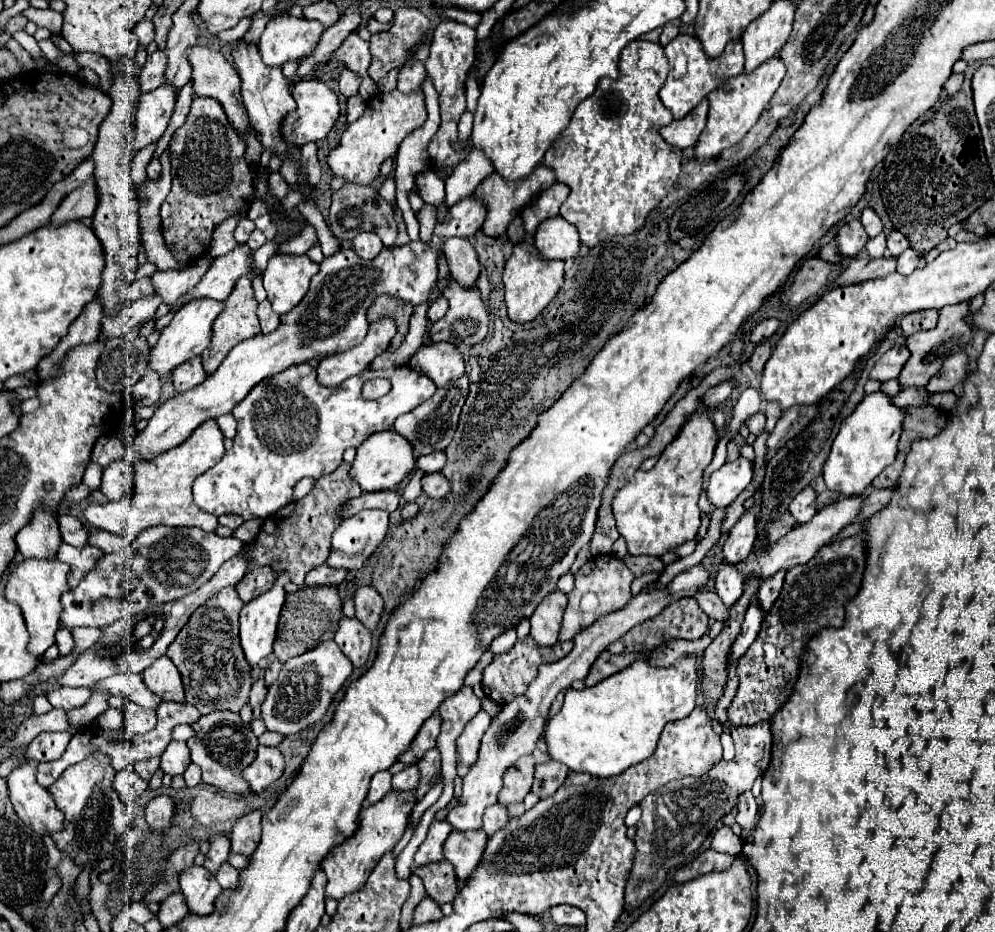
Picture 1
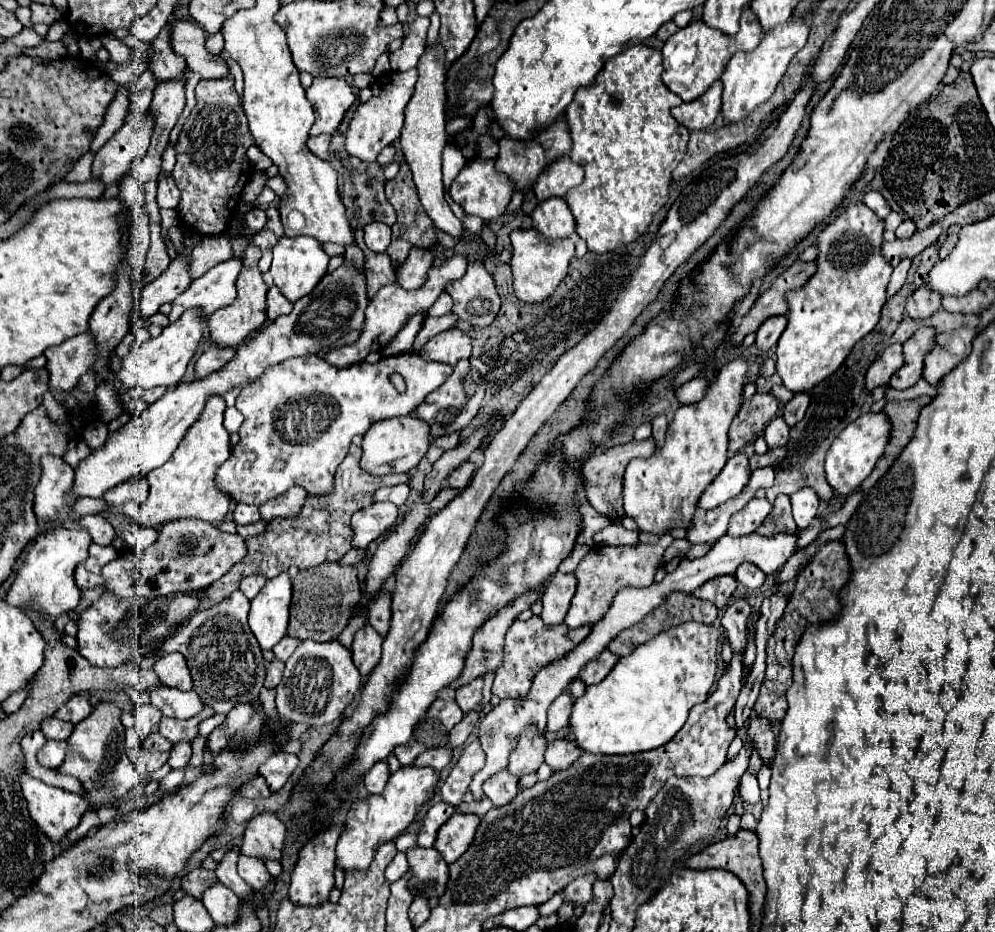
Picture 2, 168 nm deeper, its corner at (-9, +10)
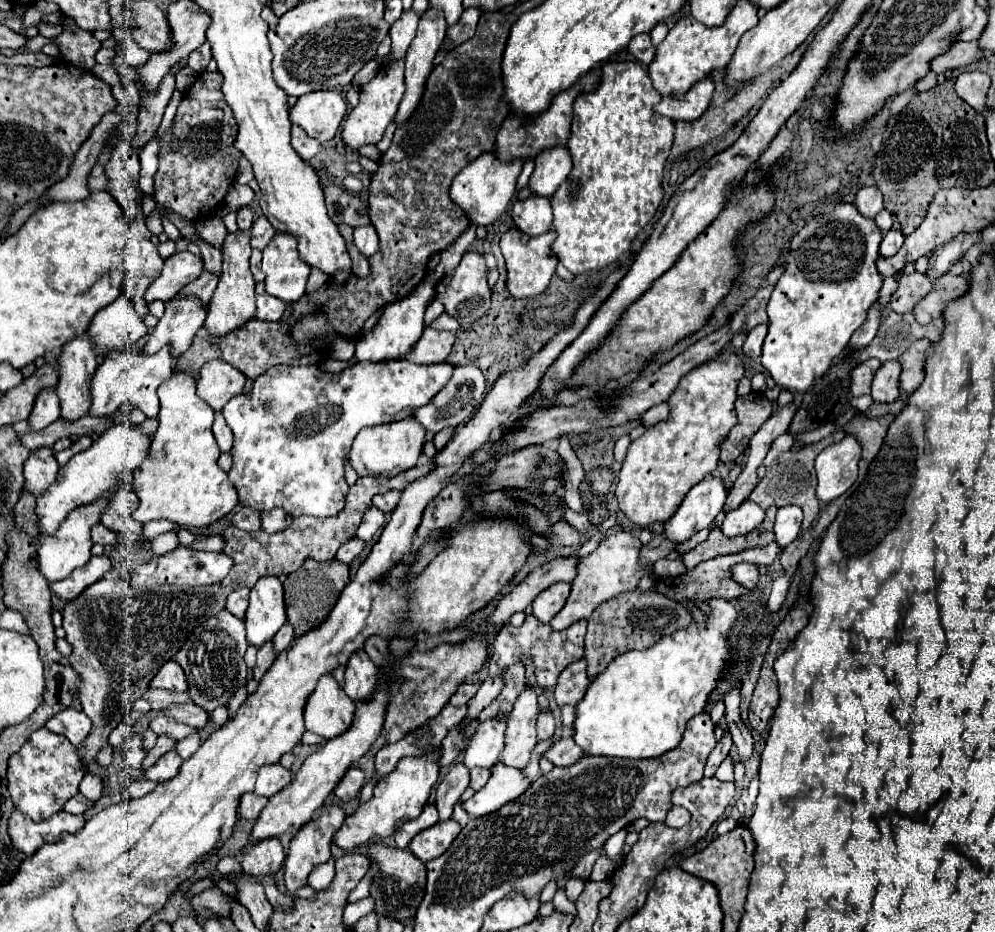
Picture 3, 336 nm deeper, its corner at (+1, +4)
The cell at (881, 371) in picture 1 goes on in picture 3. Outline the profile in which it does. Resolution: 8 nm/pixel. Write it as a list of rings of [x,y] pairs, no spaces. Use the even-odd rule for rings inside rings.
[[[868,358],[868,360],[860,362],[860,364],[852,370],[850,392],[852,392],[854,396],[870,394],[870,384],[872,384],[872,378],[874,378],[874,374],[876,374],[878,368],[880,368],[880,360],[876,360],[876,358]]]

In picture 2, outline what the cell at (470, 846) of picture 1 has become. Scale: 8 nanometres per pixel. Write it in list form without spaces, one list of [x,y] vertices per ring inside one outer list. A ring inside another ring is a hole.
[[[454,812],[452,818],[440,826],[434,848],[446,862],[454,862],[468,850],[478,824],[480,824],[478,816]]]

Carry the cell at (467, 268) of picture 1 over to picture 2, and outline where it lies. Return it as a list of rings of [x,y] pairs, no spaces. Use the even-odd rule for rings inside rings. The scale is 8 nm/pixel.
[[[440,42],[434,46],[426,46],[422,58],[418,60],[418,82],[416,90],[406,106],[406,120],[402,126],[400,134],[400,144],[404,158],[414,174],[414,184],[418,188],[420,202],[430,216],[430,220],[436,224],[436,228],[448,232],[452,238],[464,236],[464,228],[460,220],[454,216],[450,210],[446,198],[444,198],[444,188],[442,188],[442,150],[448,142],[446,134],[446,114],[444,114],[444,102],[446,102],[446,90],[444,90],[444,78],[446,78],[446,66],[444,66],[444,48]]]

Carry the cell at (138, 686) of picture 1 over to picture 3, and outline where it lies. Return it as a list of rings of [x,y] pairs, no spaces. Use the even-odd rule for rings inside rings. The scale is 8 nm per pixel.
[[[186,702],[186,704],[174,704],[170,708],[170,716],[176,720],[176,722],[182,722],[182,724],[188,724],[188,726],[194,726],[194,728],[204,728],[206,722],[208,722],[208,714],[192,704],[192,702]]]

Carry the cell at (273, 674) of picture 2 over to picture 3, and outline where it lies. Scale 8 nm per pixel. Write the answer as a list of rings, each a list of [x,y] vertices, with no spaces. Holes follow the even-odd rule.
[[[272,642],[264,644],[258,648],[258,660],[256,660],[256,668],[254,668],[254,680],[260,682],[262,676],[268,672],[268,668],[272,666],[276,654],[272,652]]]

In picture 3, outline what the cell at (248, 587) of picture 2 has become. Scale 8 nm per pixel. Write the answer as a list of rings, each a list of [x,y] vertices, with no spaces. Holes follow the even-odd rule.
[[[236,588],[226,602],[226,608],[236,616],[236,618],[244,618],[246,608],[248,608],[248,592],[250,588]]]

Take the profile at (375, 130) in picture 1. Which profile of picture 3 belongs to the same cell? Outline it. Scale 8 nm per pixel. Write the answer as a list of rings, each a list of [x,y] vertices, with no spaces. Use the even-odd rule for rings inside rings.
[[[400,60],[400,64],[392,64],[392,68],[382,68],[376,74],[376,78],[372,78],[366,86],[360,88],[360,104],[346,116],[342,124],[344,146],[358,150],[368,144],[378,144],[384,138],[388,124],[394,120],[402,94],[404,94],[404,60]]]

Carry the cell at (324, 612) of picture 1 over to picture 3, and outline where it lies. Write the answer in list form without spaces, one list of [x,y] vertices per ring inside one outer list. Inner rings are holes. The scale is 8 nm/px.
[[[306,560],[300,570],[288,574],[284,580],[284,600],[286,600],[286,616],[288,624],[294,628],[294,636],[304,636],[306,632],[318,628],[334,608],[340,592],[350,582],[348,564],[340,564],[338,560],[332,562],[316,562]]]

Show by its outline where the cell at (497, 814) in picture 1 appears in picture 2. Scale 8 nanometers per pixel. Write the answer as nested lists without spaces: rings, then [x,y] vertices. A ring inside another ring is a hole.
[[[502,770],[502,774],[494,774],[494,778],[488,778],[482,784],[482,790],[494,806],[504,806],[518,794],[518,778],[514,778],[514,774],[510,774],[508,770]]]

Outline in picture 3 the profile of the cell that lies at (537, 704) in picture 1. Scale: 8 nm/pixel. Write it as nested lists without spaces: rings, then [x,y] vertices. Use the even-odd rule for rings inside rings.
[[[494,718],[480,722],[470,736],[464,752],[464,764],[472,768],[492,768],[498,762],[498,756],[504,746],[504,722],[496,722]]]

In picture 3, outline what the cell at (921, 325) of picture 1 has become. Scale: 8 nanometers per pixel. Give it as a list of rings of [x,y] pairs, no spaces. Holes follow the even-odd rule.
[[[924,274],[902,276],[898,290],[890,298],[890,308],[898,314],[912,314],[914,306],[932,290],[932,282]]]

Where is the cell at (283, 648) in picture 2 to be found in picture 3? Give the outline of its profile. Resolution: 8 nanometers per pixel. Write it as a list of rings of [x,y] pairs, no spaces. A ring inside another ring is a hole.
[[[284,624],[284,628],[280,628],[280,632],[276,632],[276,636],[272,638],[272,644],[274,644],[274,652],[280,654],[284,652],[294,640],[294,632],[292,632],[292,626],[290,624]]]

